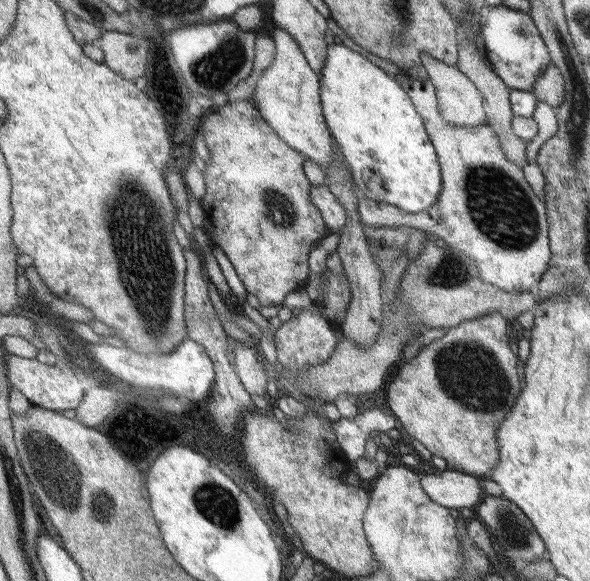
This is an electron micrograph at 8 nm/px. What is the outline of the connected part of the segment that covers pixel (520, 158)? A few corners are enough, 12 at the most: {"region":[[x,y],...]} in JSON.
{"region":[[458,28],[459,63],[481,94],[486,124],[513,165],[527,143],[512,130],[510,88],[486,62],[478,39]]}

